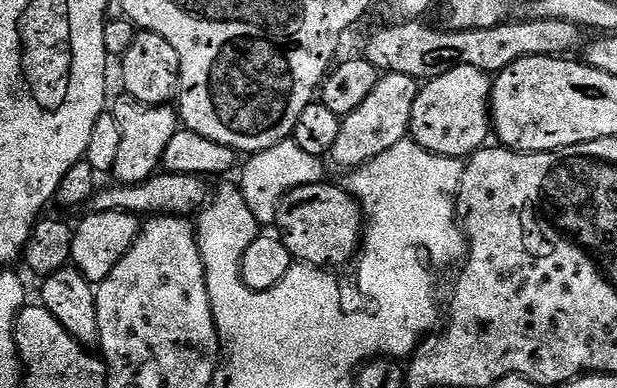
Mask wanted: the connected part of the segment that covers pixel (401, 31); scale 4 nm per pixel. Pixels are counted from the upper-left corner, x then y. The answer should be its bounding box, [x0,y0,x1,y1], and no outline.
[362,19,582,81]

